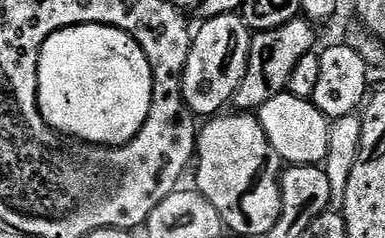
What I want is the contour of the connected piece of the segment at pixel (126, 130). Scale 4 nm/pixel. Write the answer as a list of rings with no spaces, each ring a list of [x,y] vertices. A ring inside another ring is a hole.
[[[76,25],[55,31],[55,35],[43,47],[43,55],[40,56],[39,71],[39,111],[43,115],[46,125],[50,125],[55,132],[70,139],[83,141],[87,145],[126,145],[135,134],[146,128],[145,120],[153,113],[153,76],[151,75],[151,63],[149,57],[143,55],[143,47],[131,39],[123,30],[110,25]]]

